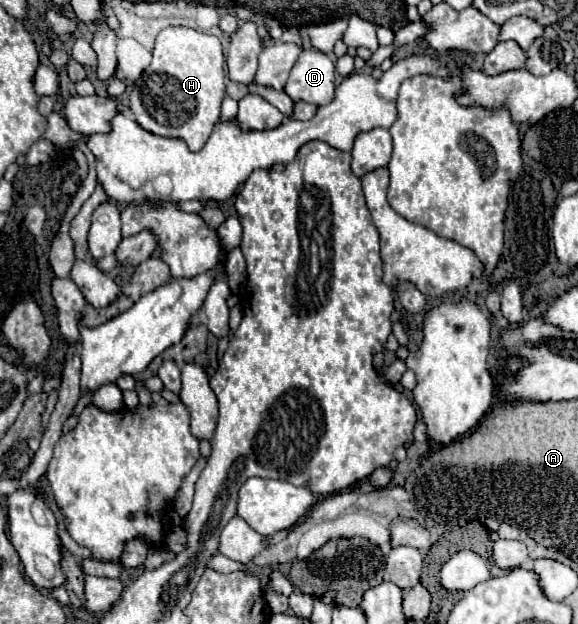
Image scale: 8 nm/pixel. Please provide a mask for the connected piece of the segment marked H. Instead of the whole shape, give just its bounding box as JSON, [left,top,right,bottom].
[130,27,224,151]

